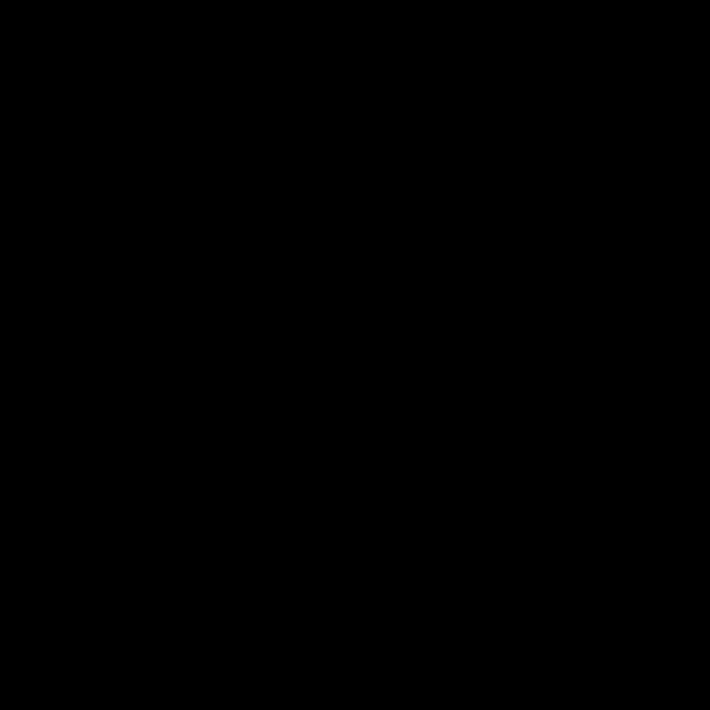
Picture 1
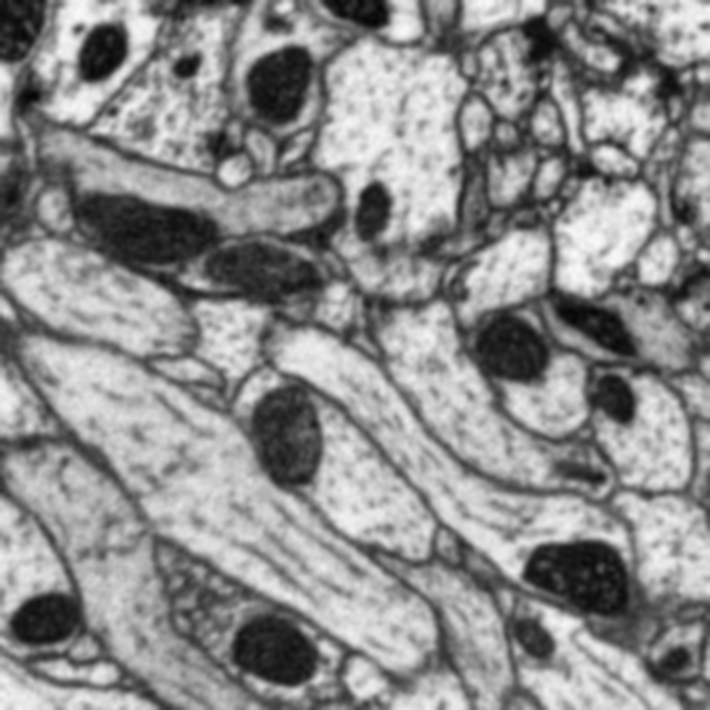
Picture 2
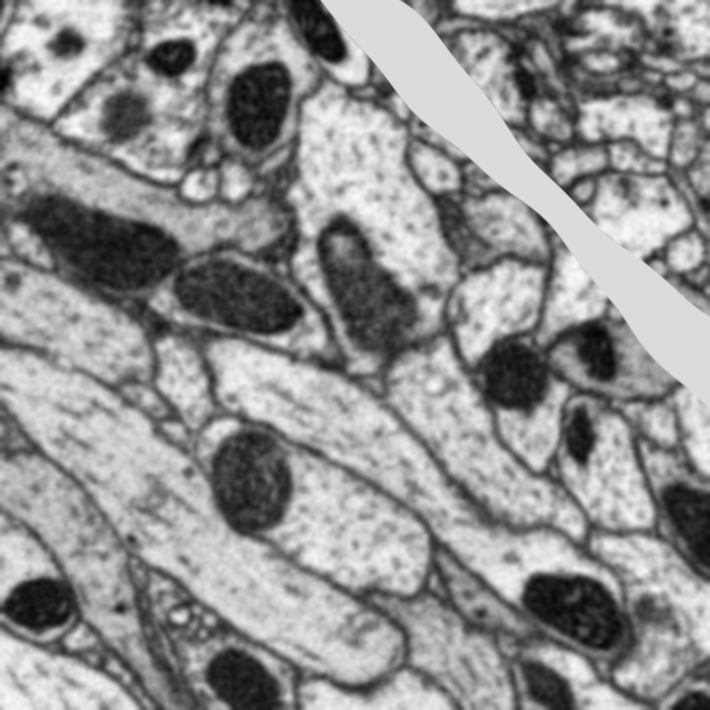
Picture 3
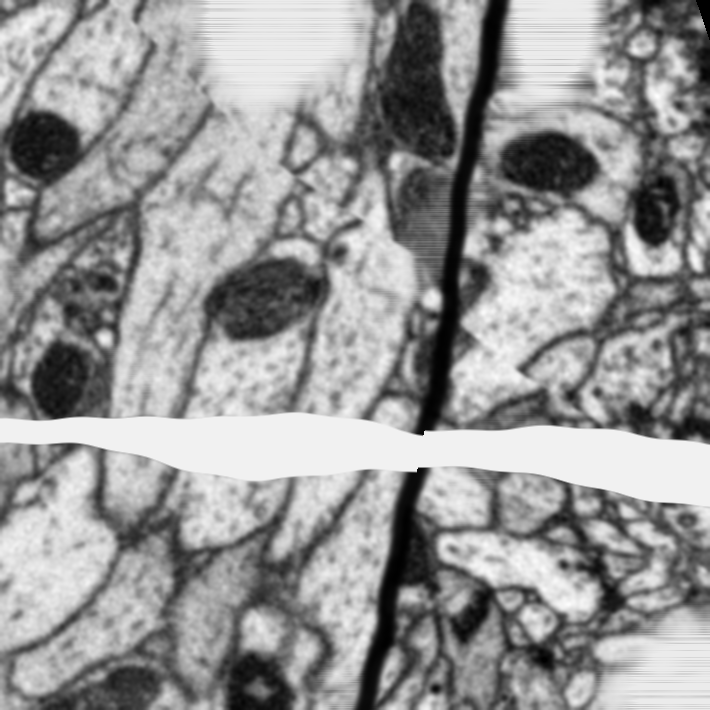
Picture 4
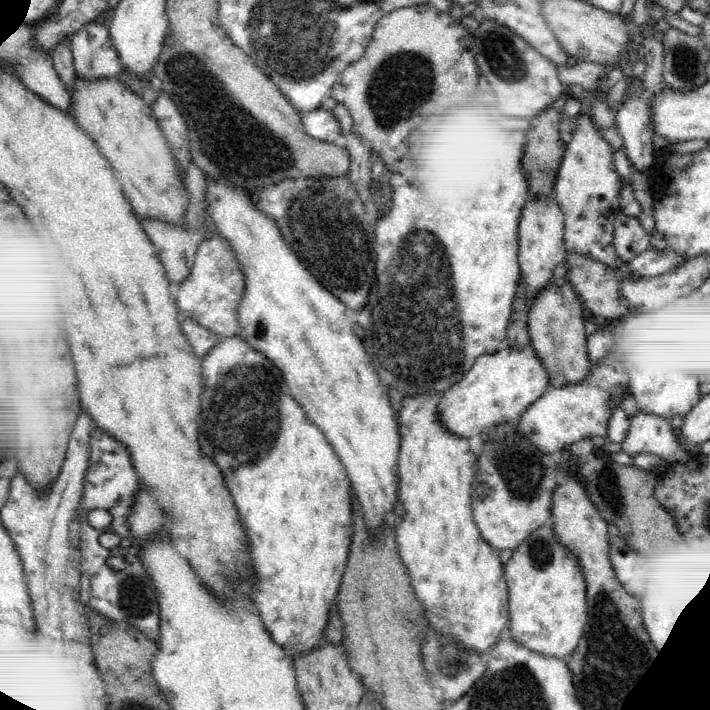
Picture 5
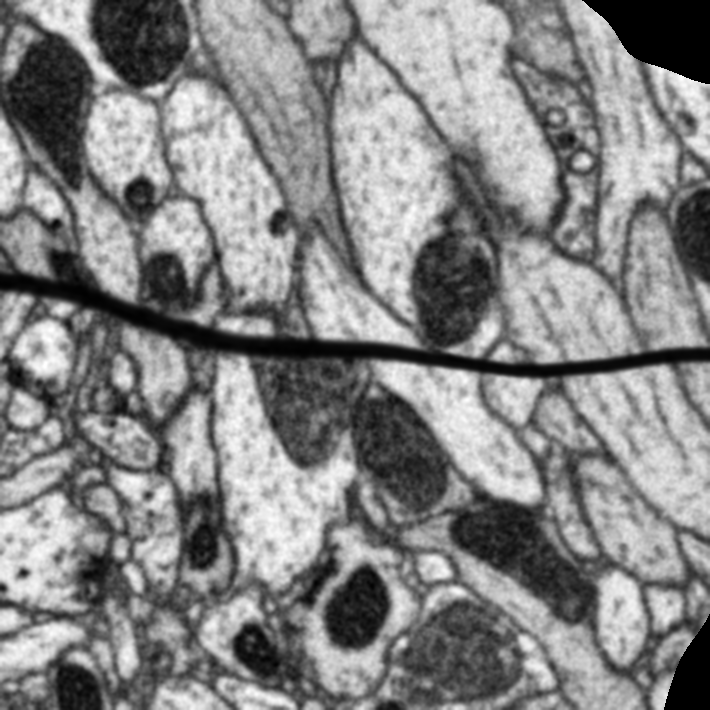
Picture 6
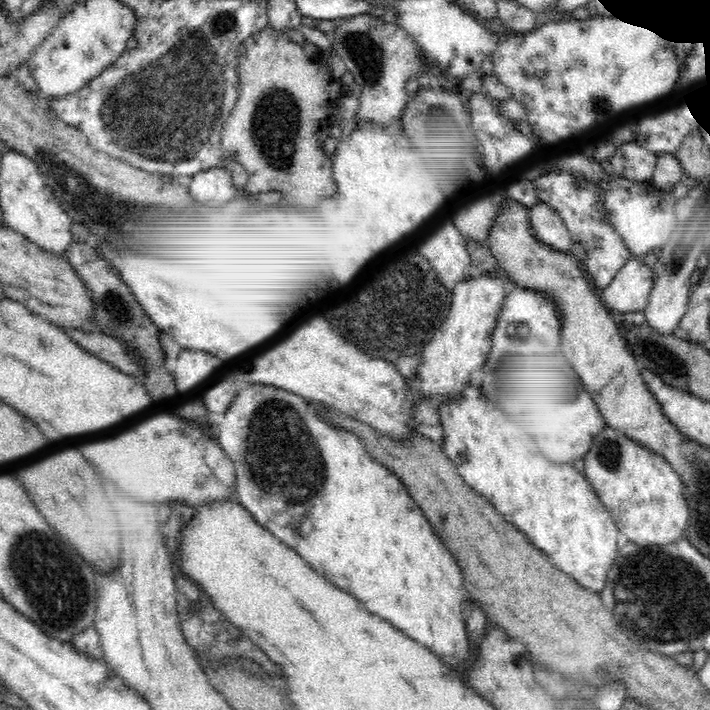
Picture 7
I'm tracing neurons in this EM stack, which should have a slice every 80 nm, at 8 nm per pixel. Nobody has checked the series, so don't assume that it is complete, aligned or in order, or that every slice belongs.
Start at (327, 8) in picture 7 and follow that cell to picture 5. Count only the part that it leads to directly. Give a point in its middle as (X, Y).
(519, 13)

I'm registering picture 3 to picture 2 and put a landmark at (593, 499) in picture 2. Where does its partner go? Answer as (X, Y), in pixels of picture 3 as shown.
(569, 528)

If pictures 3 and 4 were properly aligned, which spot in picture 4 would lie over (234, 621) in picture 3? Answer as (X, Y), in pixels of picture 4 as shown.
(118, 339)

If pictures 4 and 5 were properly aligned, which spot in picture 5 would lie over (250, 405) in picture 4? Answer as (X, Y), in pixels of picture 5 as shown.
(315, 502)

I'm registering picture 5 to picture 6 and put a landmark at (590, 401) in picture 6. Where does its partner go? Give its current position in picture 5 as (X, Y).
(135, 255)

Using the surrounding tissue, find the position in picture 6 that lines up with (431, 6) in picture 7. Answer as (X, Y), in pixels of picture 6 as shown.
(175, 666)

